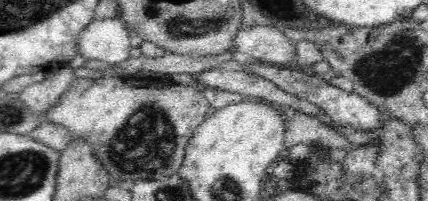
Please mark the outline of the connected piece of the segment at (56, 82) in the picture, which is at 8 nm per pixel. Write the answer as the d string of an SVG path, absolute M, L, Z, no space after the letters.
M68 63L51 70L49 78L44 78L42 82L28 84L20 92L20 99L31 111L45 113L75 80L75 68Z

